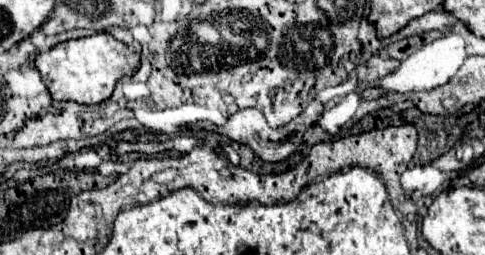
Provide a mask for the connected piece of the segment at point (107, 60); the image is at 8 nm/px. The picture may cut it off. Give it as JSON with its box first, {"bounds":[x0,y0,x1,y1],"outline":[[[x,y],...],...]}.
{"bounds":[37,33,139,105],"outline":[[[97,33],[83,39],[71,39],[37,55],[37,69],[55,101],[77,101],[81,105],[97,105],[111,97],[115,83],[125,71],[139,69],[139,55],[109,33]]]}

